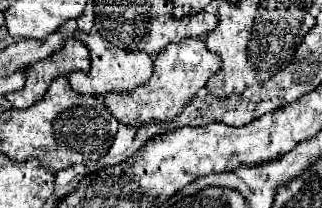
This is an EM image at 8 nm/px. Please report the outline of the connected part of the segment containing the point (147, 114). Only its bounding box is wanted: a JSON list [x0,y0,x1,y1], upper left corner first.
[105,38,221,128]

